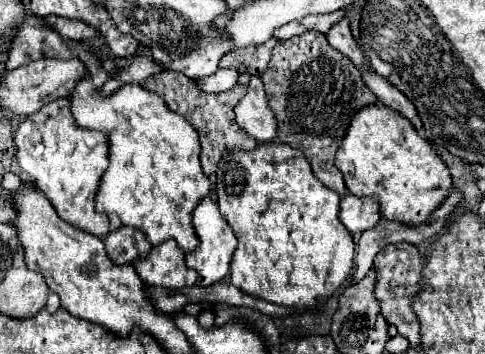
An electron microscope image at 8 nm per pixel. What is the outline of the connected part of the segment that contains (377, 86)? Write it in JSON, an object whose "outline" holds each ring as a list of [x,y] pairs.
{"outline":[[[371,68],[363,70],[361,74],[363,74],[363,80],[365,80],[367,88],[379,98],[379,102],[383,102],[385,106],[389,106],[389,108],[393,108],[395,112],[403,114],[417,130],[421,128],[421,118],[417,116],[415,106],[407,100],[407,96],[405,96],[403,92],[399,92],[395,86],[391,86],[391,84],[389,84],[387,80],[383,80],[381,76],[375,76]]]}

